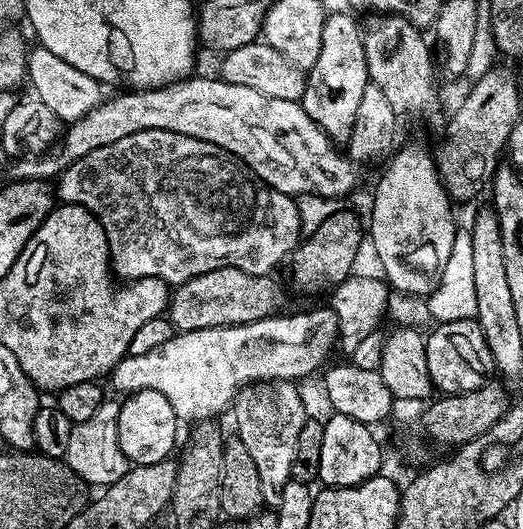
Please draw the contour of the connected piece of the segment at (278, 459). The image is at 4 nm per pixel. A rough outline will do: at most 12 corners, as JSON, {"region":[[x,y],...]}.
{"region":[[290,380],[236,395],[235,435],[269,509],[292,479],[306,419]]}

